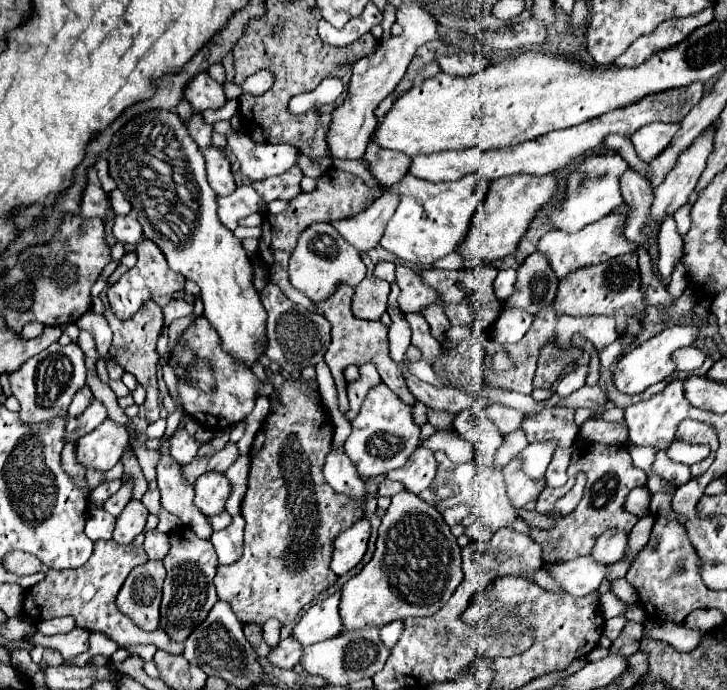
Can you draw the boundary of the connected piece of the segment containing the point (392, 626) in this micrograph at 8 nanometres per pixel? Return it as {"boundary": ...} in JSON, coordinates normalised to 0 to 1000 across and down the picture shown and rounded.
{"boundary":[[[552,897],[538,900],[538,903],[532,903],[532,906],[524,909],[524,926],[527,926],[527,932],[532,938],[541,938],[549,929],[552,917],[554,917],[554,900]]]}

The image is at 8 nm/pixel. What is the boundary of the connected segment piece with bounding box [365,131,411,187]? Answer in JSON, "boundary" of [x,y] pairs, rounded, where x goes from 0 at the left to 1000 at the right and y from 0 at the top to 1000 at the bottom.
{"boundary":[[[517,190],[510,197],[508,213],[502,219],[502,230],[510,239],[513,254],[524,262],[527,271],[535,271],[541,265],[549,265],[565,242],[565,228],[552,219],[524,216],[516,204]]]}

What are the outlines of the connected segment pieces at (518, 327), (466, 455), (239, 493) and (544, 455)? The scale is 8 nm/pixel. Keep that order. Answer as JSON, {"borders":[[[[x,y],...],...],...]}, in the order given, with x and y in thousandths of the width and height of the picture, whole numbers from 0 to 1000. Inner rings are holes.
{"borders":[[[[692,448],[678,471],[678,491],[684,488],[684,497],[689,500],[706,500],[728,480],[730,468],[733,468],[730,454],[722,454],[719,448]]],[[[596,628],[593,633],[587,633],[582,639],[582,645],[587,645],[593,654],[612,654],[615,662],[623,668],[623,671],[645,671],[651,668],[651,645],[642,642],[640,636],[631,636],[629,628]]],[[[329,659],[329,665],[309,683],[309,688],[318,694],[318,703],[320,703],[320,712],[309,735],[318,746],[329,743],[329,732],[340,712],[340,686],[343,686],[343,659]]],[[[752,639],[752,642],[730,642],[725,645],[711,662],[717,665],[717,683],[733,694],[733,697],[744,697],[750,691],[752,674],[758,668],[763,642]]]]}

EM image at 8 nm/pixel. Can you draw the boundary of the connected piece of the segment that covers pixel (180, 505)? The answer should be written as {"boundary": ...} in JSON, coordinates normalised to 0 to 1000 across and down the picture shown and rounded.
{"boundary":[[[227,642],[227,648],[221,648],[219,654],[224,662],[216,677],[216,703],[221,709],[224,738],[243,746],[249,755],[257,755],[260,767],[265,767],[271,778],[287,781],[287,775],[293,772],[287,752],[276,746],[276,741],[271,741],[271,735],[265,732],[268,706],[254,697],[249,683],[252,677],[232,659],[232,645]]]}

